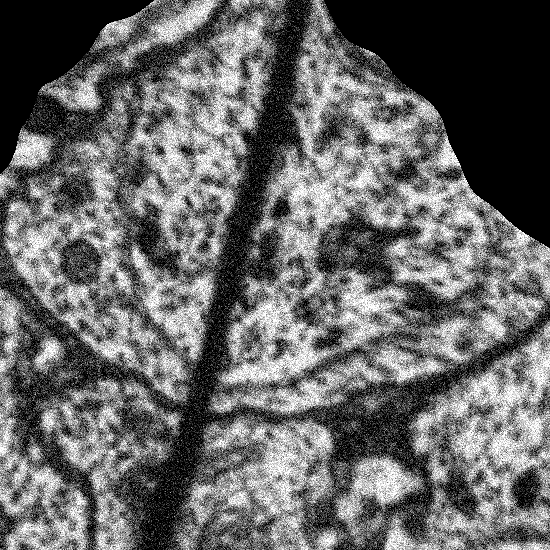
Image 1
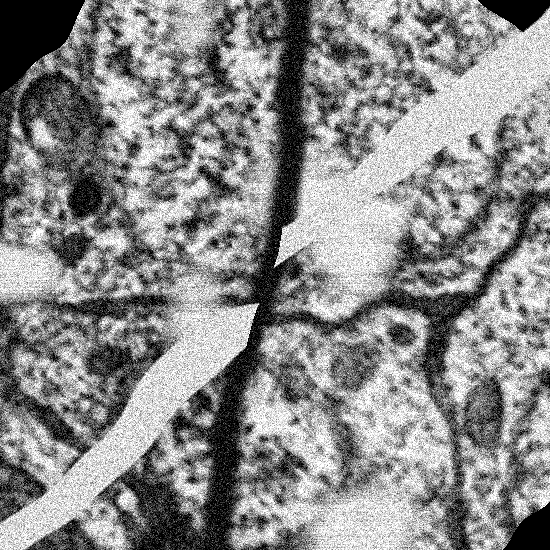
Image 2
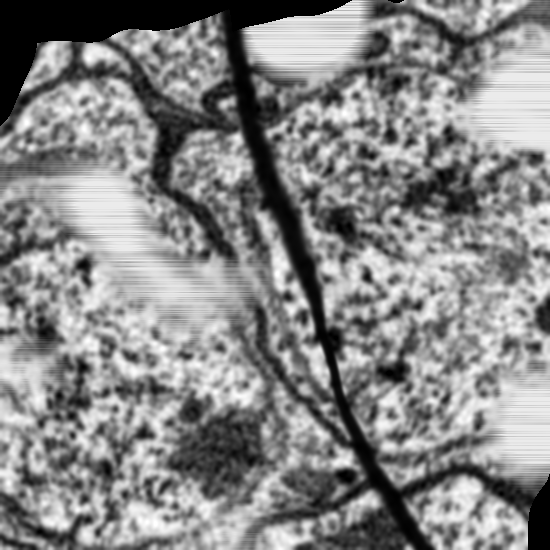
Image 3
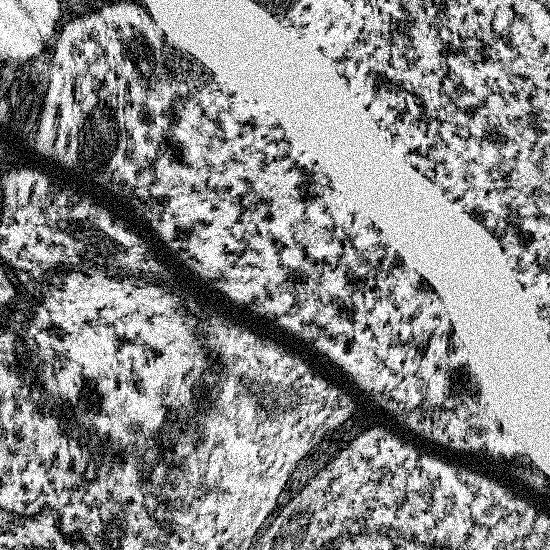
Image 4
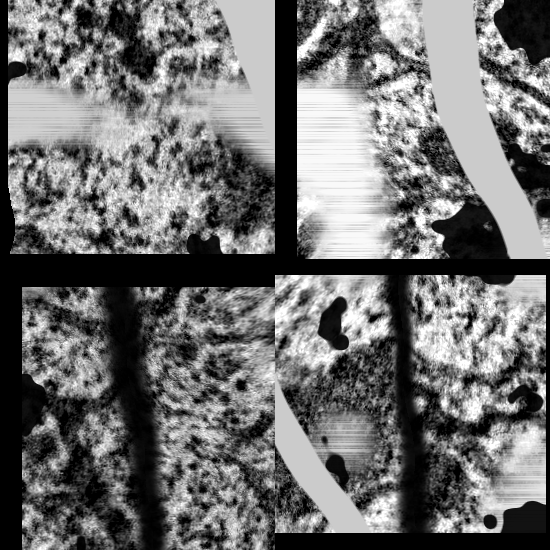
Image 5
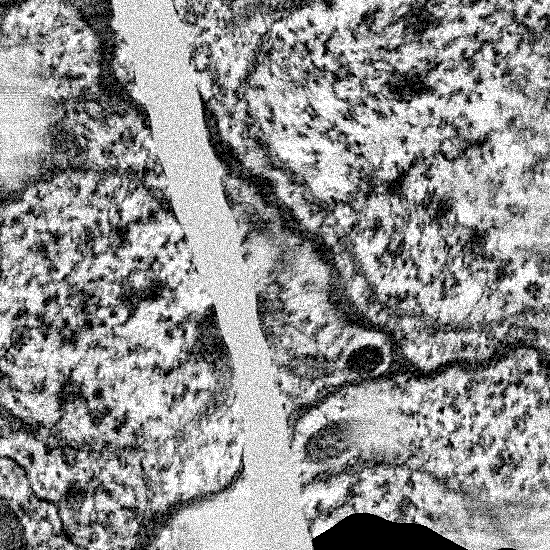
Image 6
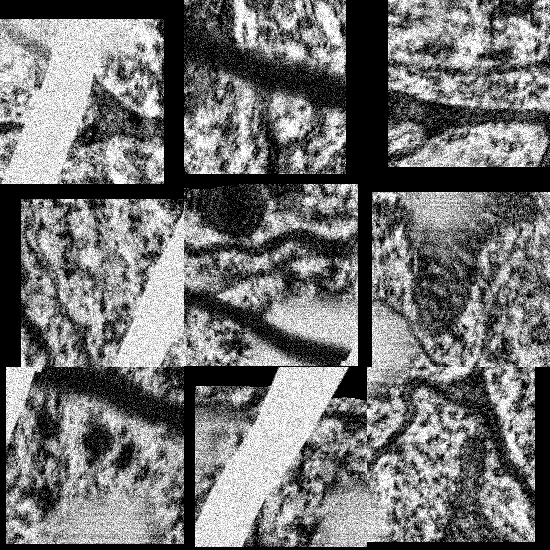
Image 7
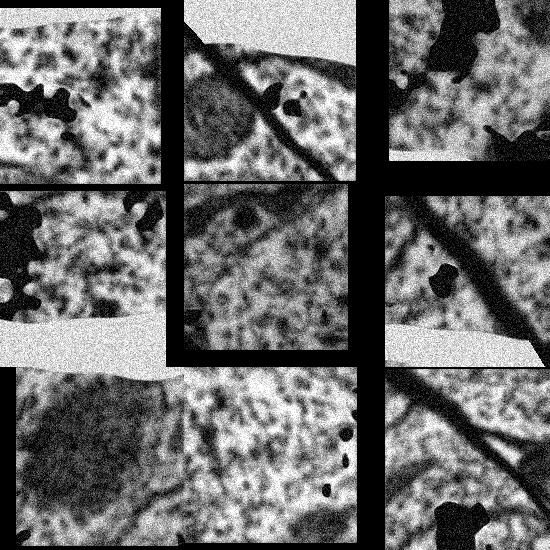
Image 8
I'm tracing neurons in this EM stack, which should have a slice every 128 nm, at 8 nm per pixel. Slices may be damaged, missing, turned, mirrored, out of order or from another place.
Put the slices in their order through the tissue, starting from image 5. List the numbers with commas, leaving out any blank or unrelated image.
5, 8, 3, 6, 2, 4, 1, 7

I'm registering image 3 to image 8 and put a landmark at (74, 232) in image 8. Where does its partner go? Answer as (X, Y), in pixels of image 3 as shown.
(68, 265)

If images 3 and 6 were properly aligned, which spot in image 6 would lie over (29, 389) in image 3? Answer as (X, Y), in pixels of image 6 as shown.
(14, 308)

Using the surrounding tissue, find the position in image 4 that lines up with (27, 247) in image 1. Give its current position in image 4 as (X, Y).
(76, 58)

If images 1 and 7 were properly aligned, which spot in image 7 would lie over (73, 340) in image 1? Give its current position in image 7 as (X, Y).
(259, 161)

